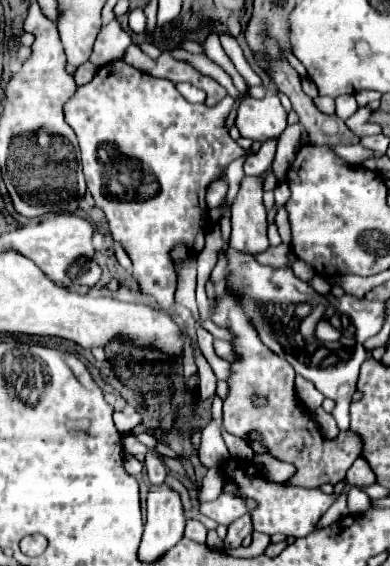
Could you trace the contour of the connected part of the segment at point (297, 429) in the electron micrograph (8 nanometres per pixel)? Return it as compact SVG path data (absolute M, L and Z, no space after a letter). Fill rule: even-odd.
M226 286L216 298L210 310L210 318L216 326L230 332L230 344L238 354L238 360L230 362L228 396L224 398L224 428L244 442L250 442L250 432L260 432L270 456L296 466L296 474L284 482L288 486L320 488L322 484L338 484L340 480L344 480L346 470L362 452L362 440L358 438L358 434L348 430L340 432L334 440L322 436L314 422L314 416L296 398L294 368L286 360L278 358L258 338L258 332L250 324L250 318L246 318L242 306L234 302L234 294L226 294ZM256 398L264 398L266 402L262 406L256 406Z

